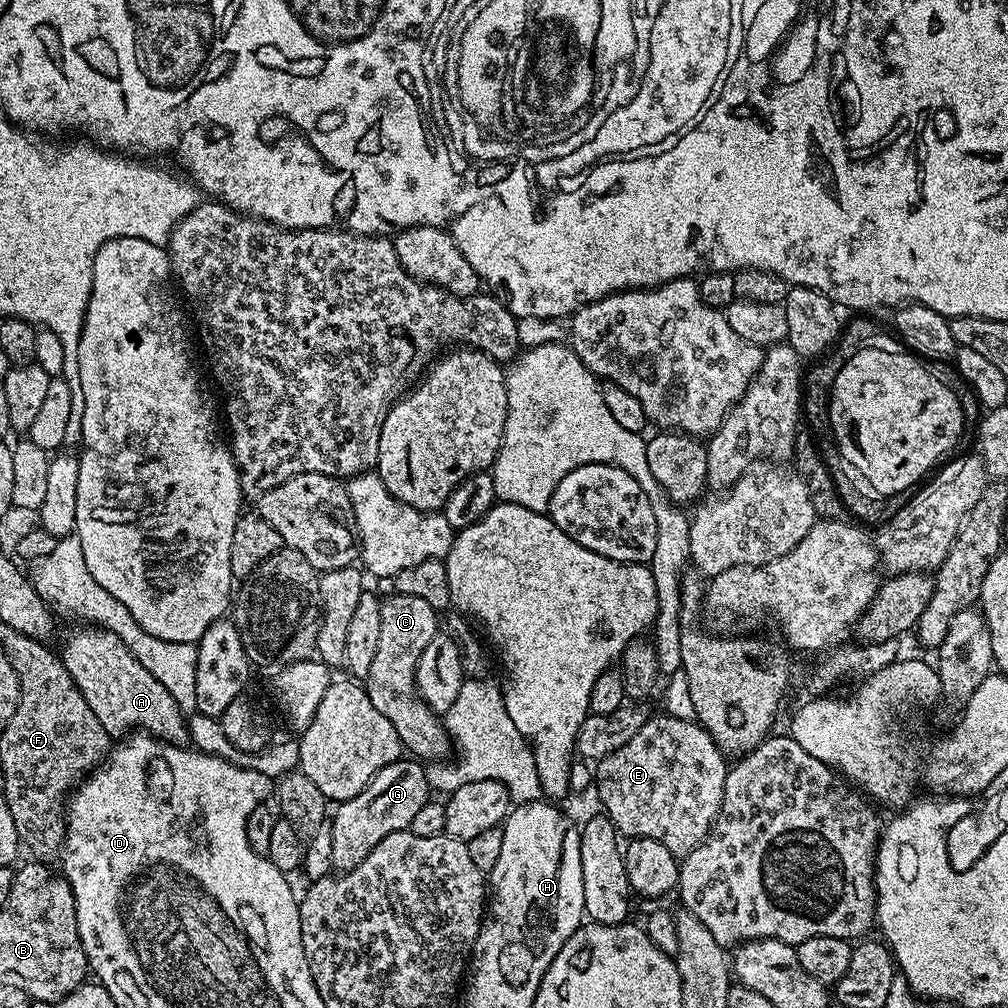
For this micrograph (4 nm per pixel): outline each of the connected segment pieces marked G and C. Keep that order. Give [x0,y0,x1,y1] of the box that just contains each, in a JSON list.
[[330,759,430,873],[366,594,453,762]]

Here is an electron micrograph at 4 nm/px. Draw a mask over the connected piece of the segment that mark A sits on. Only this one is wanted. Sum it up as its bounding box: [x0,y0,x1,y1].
[62,626,189,745]

